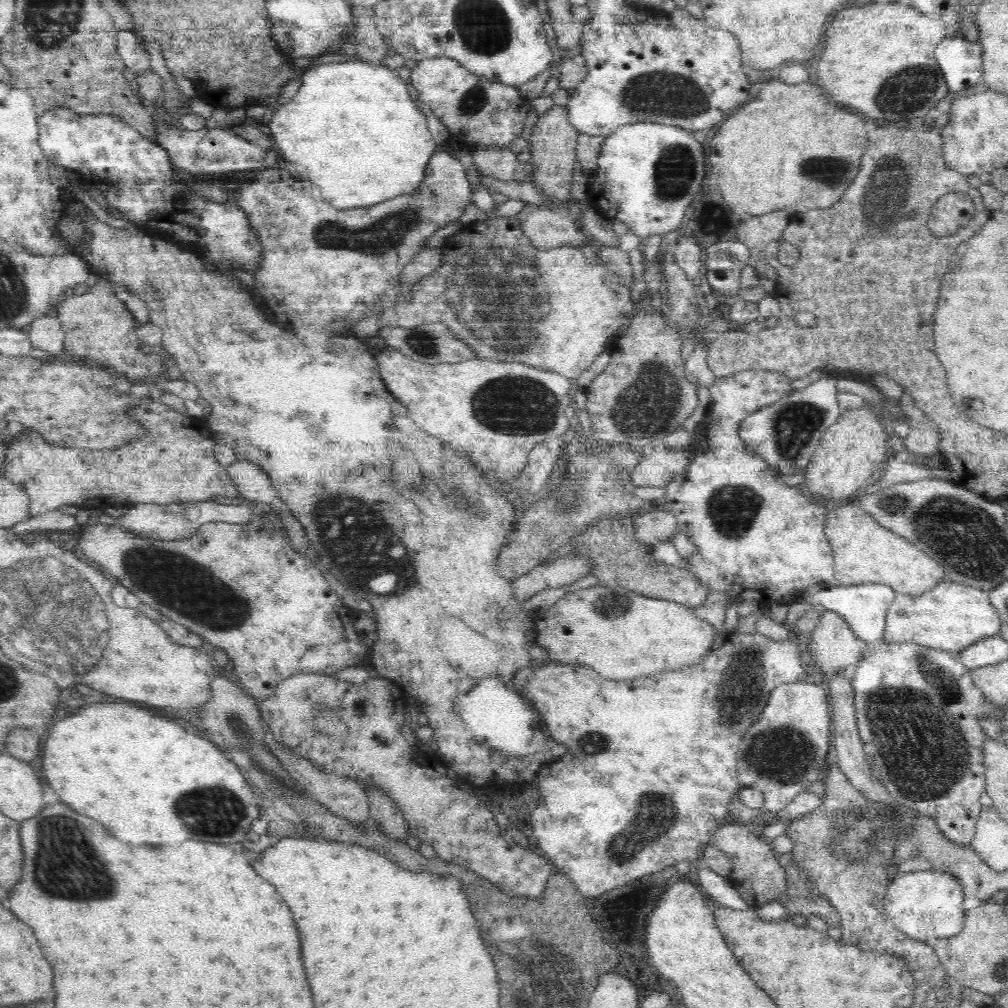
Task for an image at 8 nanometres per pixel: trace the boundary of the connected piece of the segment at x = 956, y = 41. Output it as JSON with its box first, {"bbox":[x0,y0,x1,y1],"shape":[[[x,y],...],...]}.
{"bbox":[936,34,983,93],"shape":[[[961,34],[946,38],[936,48],[936,60],[948,88],[957,93],[966,88],[975,88],[983,76],[983,48],[980,42],[969,41]]]}

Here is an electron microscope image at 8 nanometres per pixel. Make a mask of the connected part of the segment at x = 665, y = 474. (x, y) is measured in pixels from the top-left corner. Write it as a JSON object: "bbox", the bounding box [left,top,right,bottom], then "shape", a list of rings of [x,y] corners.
{"bbox":[631,446,692,487],"shape":[[[665,446],[640,460],[631,471],[631,481],[637,487],[664,487],[686,470],[692,458],[688,449],[670,449]]]}

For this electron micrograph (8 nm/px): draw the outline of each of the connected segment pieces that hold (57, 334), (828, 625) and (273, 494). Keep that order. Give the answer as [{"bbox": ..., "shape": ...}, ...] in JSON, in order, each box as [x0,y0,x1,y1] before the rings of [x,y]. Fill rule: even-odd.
[{"bbox":[25,314,66,354],"shape":[[[55,314],[35,318],[25,332],[34,348],[50,354],[65,353],[63,344],[66,334]]]},{"bbox":[808,610,871,677],"shape":[[[825,610],[820,615],[814,630],[810,633],[811,641],[808,646],[809,662],[813,661],[821,668],[820,671],[831,677],[836,672],[843,672],[850,664],[856,665],[870,650],[871,646],[860,640],[850,625],[835,612]]]},{"bbox":[227,461,279,507],"shape":[[[238,461],[227,466],[228,475],[235,484],[238,496],[247,500],[264,502],[272,507],[279,503],[278,491],[273,488],[269,477],[258,466],[247,461]]]}]

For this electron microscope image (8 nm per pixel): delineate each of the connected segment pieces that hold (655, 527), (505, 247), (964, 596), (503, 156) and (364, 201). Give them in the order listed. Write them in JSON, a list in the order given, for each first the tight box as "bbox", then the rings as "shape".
[{"bbox":[633,508,679,546],"shape":[[[663,508],[633,517],[635,538],[654,546],[658,541],[672,539],[679,533],[674,513]]]},{"bbox":[378,200,636,378],"shape":[[[586,200],[570,201],[568,205],[568,212],[566,215],[573,219],[577,224],[577,227],[585,238],[589,240],[583,247],[584,248],[572,248],[570,245],[564,245],[549,250],[536,249],[531,244],[531,240],[525,237],[522,229],[519,227],[519,221],[516,215],[511,217],[496,217],[486,218],[484,221],[466,224],[463,226],[462,231],[456,232],[454,236],[445,241],[443,252],[443,263],[441,267],[438,267],[434,272],[426,275],[420,279],[416,284],[412,286],[412,290],[404,296],[398,298],[396,306],[386,308],[378,320],[378,326],[382,327],[404,327],[412,328],[424,323],[444,323],[450,327],[450,331],[456,335],[456,337],[463,340],[472,351],[476,353],[476,356],[488,360],[496,360],[496,362],[522,362],[522,364],[528,364],[528,366],[542,368],[550,371],[562,374],[562,376],[568,376],[568,378],[578,378],[584,370],[590,368],[590,364],[596,360],[596,356],[604,350],[604,344],[608,338],[615,337],[617,330],[620,326],[627,325],[631,322],[635,315],[636,309],[634,302],[630,299],[630,288],[620,284],[619,278],[611,270],[605,268],[602,259],[600,259],[599,244],[595,241],[595,238],[584,230],[581,223],[581,214],[583,210],[589,207],[590,202]]]},{"bbox":[882,582,1001,652],"shape":[[[940,582],[922,596],[898,594],[888,609],[882,642],[912,642],[946,652],[961,652],[967,646],[1000,632],[1001,618],[990,603],[989,592],[967,584]]]},{"bbox":[472,146,519,180],"shape":[[[478,146],[472,153],[473,163],[479,176],[496,180],[515,180],[519,178],[516,167],[519,164],[516,153],[504,147]]]},{"bbox":[266,60,438,210],"shape":[[[352,60],[352,62],[332,62],[332,64],[318,64],[314,68],[308,68],[308,72],[302,75],[302,83],[293,96],[292,100],[280,107],[277,111],[269,114],[270,118],[266,118],[268,128],[270,128],[270,134],[272,134],[274,141],[273,147],[276,148],[282,154],[282,158],[290,160],[290,162],[300,162],[300,164],[306,164],[308,172],[310,172],[310,181],[315,184],[316,188],[322,190],[321,198],[324,198],[326,204],[340,209],[346,210],[351,208],[371,207],[378,204],[383,200],[388,200],[400,194],[407,195],[414,192],[420,181],[424,178],[425,170],[428,161],[431,156],[436,152],[436,145],[438,144],[432,138],[430,130],[427,127],[427,120],[422,111],[416,106],[416,99],[413,92],[408,94],[409,84],[406,84],[404,80],[400,79],[396,72],[392,72],[390,68],[386,66],[372,66],[368,62],[358,62],[358,60]]]}]

